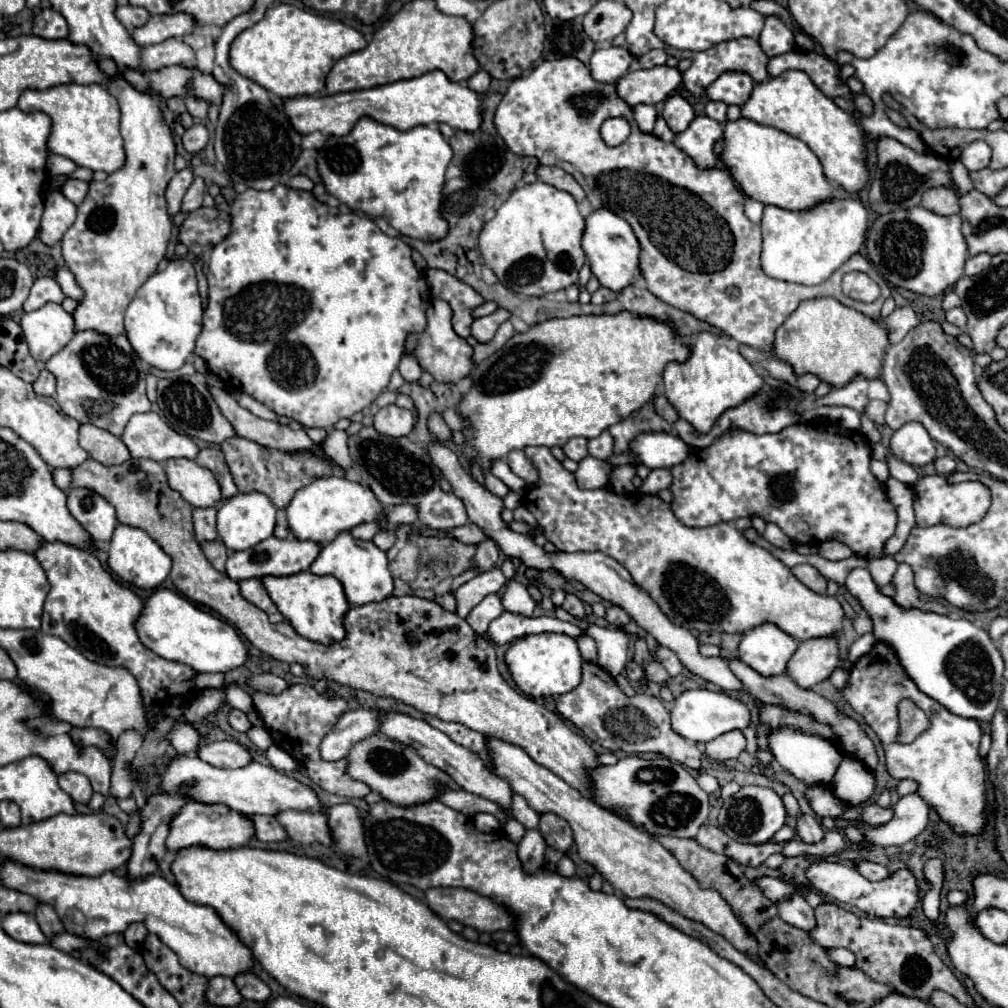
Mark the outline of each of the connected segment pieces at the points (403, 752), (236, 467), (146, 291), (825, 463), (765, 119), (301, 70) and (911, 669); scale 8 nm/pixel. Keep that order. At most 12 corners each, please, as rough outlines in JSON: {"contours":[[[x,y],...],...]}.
{"contours":[[[380,733],[352,745],[346,773],[400,807],[436,801],[448,773]],[[232,437],[222,445],[240,493],[260,491],[276,507],[328,461]],[[172,259],[126,309],[138,357],[176,371],[202,331],[194,265]],[[732,427],[670,467],[686,527],[738,517],[884,557],[868,441]],[[804,71],[754,85],[742,117],[802,139],[826,179],[870,179],[858,121]],[[268,7],[230,65],[282,99],[324,91],[362,33]],[[868,569],[846,589],[922,693],[990,723],[1004,661],[966,619],[902,609]]]}

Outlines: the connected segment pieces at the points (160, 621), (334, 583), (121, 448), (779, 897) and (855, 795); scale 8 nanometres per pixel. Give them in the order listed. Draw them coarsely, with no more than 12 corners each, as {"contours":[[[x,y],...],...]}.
{"contours":[[[168,589],[136,629],[150,651],[198,673],[242,667],[232,625]],[[310,571],[262,583],[298,635],[346,637],[350,603],[336,577]],[[80,425],[80,445],[102,465],[130,459],[120,437]],[[772,877],[756,879],[764,895],[778,903],[788,901],[796,887]],[[844,757],[834,779],[834,795],[862,805],[876,789],[870,769]]]}

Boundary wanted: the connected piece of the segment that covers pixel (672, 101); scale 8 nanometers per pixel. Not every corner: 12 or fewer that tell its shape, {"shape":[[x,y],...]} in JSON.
{"shape":[[670,95],[664,103],[668,127],[684,131],[694,119],[690,103],[682,95]]}

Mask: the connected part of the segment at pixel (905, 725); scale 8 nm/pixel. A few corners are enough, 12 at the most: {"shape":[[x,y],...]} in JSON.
{"shape":[[900,701],[900,743],[928,729],[914,701]]}

